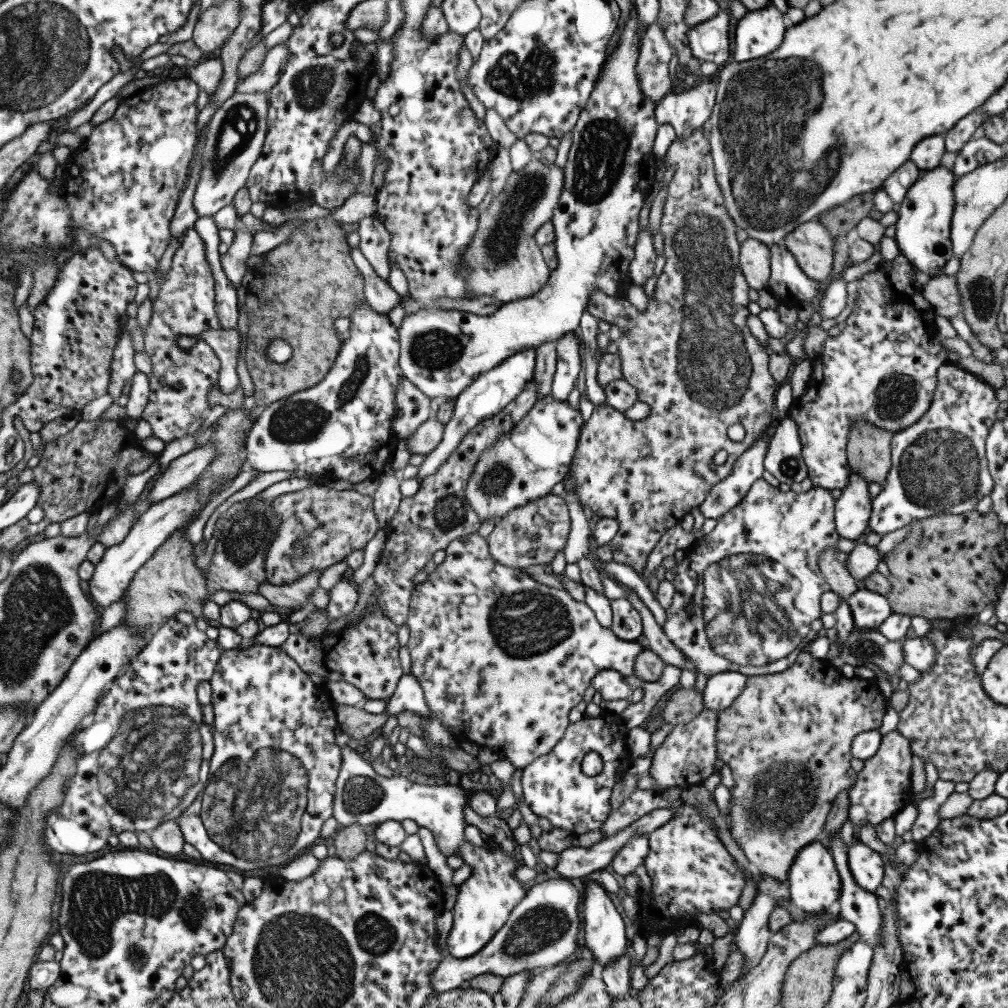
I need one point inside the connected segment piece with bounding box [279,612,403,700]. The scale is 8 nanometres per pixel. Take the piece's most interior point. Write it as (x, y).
(365, 654)

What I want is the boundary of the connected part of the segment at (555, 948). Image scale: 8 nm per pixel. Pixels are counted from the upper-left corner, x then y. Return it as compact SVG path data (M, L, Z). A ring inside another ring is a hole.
M551 879L536 884L514 906L504 926L490 938L476 955L464 959L445 956L432 974L432 989L438 994L460 987L462 982L479 974L510 976L522 970L553 967L570 959L580 947L580 907L583 891L579 882L570 879Z

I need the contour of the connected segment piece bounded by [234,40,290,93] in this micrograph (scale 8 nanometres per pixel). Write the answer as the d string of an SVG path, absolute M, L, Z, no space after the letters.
M288 40L271 48L264 62L260 65L260 68L246 76L246 78L239 78L236 84L236 90L234 93L260 93L269 91L280 80L280 76L286 68L286 62L288 62Z

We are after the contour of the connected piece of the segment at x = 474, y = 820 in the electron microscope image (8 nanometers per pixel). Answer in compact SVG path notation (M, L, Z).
M466 803L463 809L463 816L467 824L476 826L483 834L486 834L490 839L498 842L505 852L509 853L509 856L516 861L516 868L524 865L523 858L521 856L520 846L516 844L512 830L507 826L507 822L501 820L496 814L485 818L481 814L476 813Z

